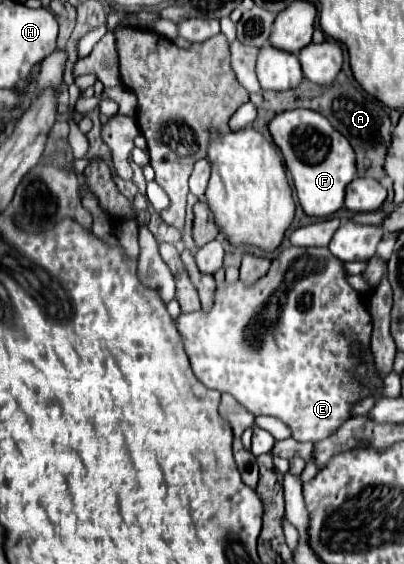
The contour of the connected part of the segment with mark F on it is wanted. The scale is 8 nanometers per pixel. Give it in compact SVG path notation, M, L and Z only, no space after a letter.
M293 109L279 113L269 123L271 137L281 149L285 165L293 177L297 199L311 217L329 217L343 207L345 187L357 177L355 151L349 141L317 111Z

